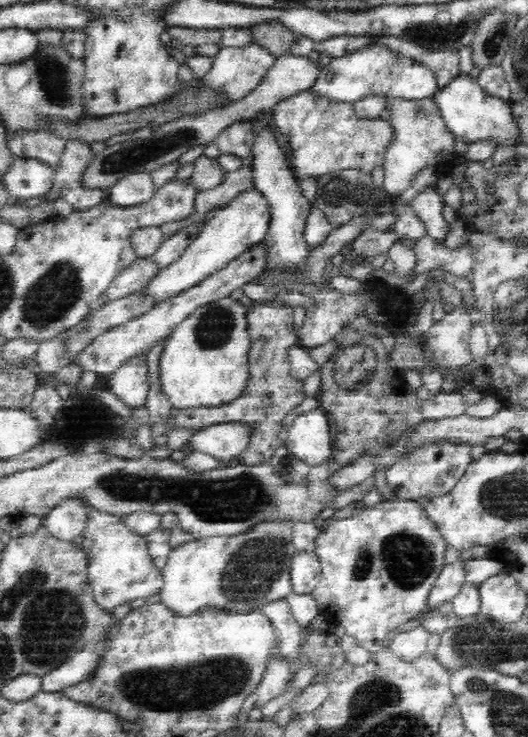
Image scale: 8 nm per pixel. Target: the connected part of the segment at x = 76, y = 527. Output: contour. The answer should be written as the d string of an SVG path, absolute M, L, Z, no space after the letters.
M77 497L59 502L48 512L48 529L59 541L72 541L82 534L84 527L85 512Z

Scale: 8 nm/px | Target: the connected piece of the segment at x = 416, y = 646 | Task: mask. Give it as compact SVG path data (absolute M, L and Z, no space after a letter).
M419 626L410 628L410 630L402 630L389 641L390 650L396 654L396 658L400 660L413 661L415 658L426 655L426 647L431 634L426 628Z

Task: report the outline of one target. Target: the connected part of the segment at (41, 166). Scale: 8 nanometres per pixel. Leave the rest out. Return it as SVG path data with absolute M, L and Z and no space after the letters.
M20 157L2 180L10 197L30 198L46 190L55 174L56 170L43 161Z

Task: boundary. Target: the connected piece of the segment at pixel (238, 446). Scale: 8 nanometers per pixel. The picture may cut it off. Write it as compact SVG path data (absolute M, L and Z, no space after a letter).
M240 421L216 423L197 431L190 440L190 448L225 462L242 456L250 448L252 438L250 428Z

